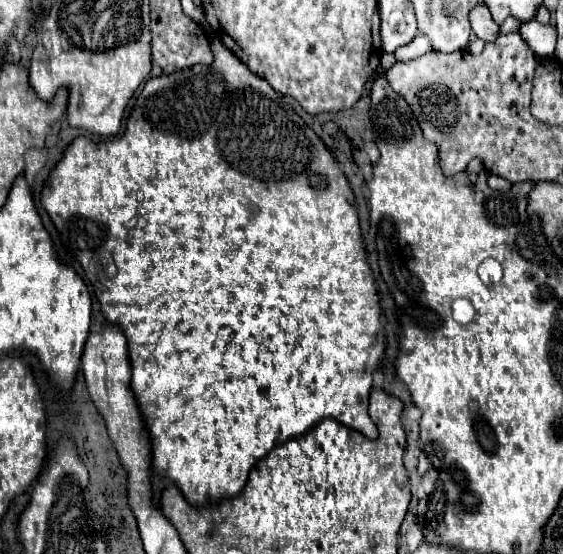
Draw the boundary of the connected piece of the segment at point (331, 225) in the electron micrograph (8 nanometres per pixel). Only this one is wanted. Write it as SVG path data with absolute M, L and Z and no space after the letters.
M211 37L211 51L213 51L213 63L211 65L195 65L183 71L175 71L169 75L159 75L159 77L151 77L145 87L141 89L131 115L127 119L127 129L123 133L123 137L119 139L107 139L106 141L91 141L85 137L77 137L65 151L63 159L53 167L53 171L49 173L49 179L45 181L43 187L43 199L41 205L47 211L47 215L51 217L53 225L59 231L61 243L65 245L67 253L71 257L75 257L87 279L93 285L93 291L101 303L101 313L107 321L107 325L117 325L123 335L127 337L127 347L129 347L129 361L131 361L131 389L133 395L137 397L137 405L145 423L145 429L149 431L149 443L151 443L151 465L155 473L163 473L167 475L183 493L183 497L187 497L187 501L191 501L191 505L207 505L219 501L219 497L235 497L235 493L239 493L239 489L243 489L243 485L247 483L249 471L275 447L283 445L285 441L289 441L291 437L299 437L303 433L307 433L309 429L313 429L319 421L323 419L335 419L351 429L361 431L363 435L367 435L369 439L377 437L377 427L371 421L369 413L367 413L367 405L369 405L369 391L373 387L371 383L371 373L373 369L379 365L379 359L383 355L385 349L385 332L379 317L381 317L381 307L379 307L379 297L377 297L377 289L369 271L369 263L365 257L365 247L361 247L361 229L359 229L359 215L357 215L357 207L355 207L355 197L353 191L345 179L345 175L341 173L341 169L337 167L337 163L333 161L333 155L329 153L329 149L325 147L325 143L315 135L315 131L295 113L295 109L283 99L283 95L279 95L277 91L273 91L273 87L257 77L255 73L251 73L247 69L247 65L243 65L243 61L239 61L239 57L235 57L235 53L231 53L217 37Z

